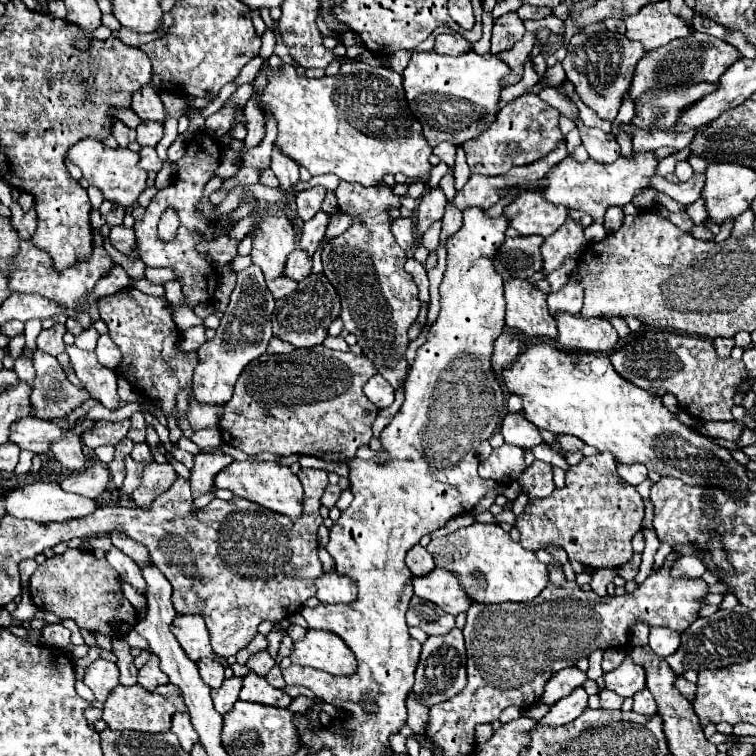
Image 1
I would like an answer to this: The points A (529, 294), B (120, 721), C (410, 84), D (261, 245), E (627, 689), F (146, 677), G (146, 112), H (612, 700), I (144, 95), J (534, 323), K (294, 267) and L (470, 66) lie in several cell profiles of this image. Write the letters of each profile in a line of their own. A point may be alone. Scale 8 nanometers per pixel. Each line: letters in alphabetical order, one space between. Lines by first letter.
A J
B
C L
D
E
F
G I
H
K

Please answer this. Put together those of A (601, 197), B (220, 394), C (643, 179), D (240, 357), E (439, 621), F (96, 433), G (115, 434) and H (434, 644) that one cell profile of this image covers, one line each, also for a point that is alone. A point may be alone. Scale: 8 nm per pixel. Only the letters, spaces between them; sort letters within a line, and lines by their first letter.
A C
B D
E
F G
H

